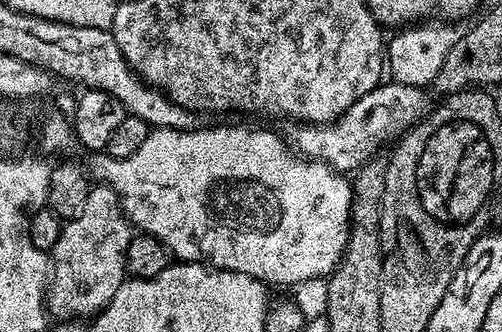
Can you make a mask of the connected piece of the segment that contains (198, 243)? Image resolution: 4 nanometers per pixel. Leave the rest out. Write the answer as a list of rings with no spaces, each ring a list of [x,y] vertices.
[[[201,126],[189,130],[152,129],[133,156],[111,158],[105,152],[92,153],[90,173],[113,188],[132,227],[151,234],[176,259],[241,272],[279,286],[330,275],[346,248],[352,183],[326,162],[296,156],[292,147],[271,130]]]

